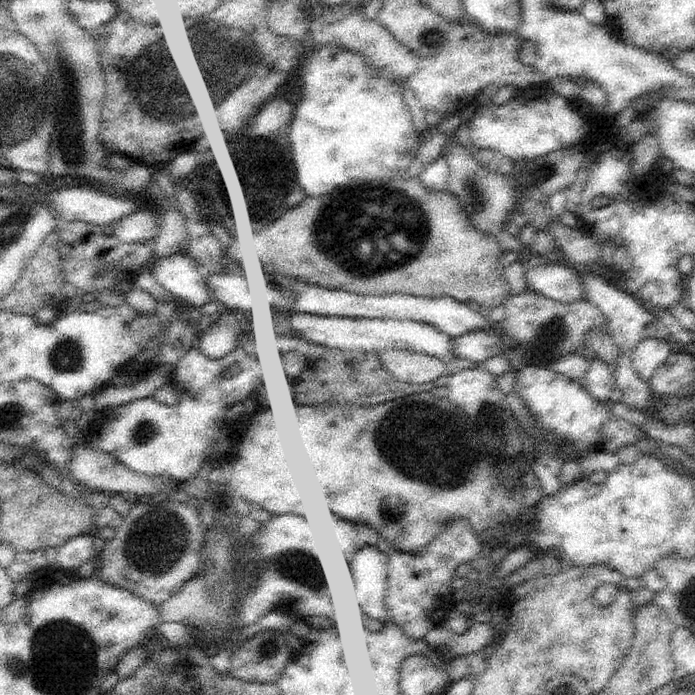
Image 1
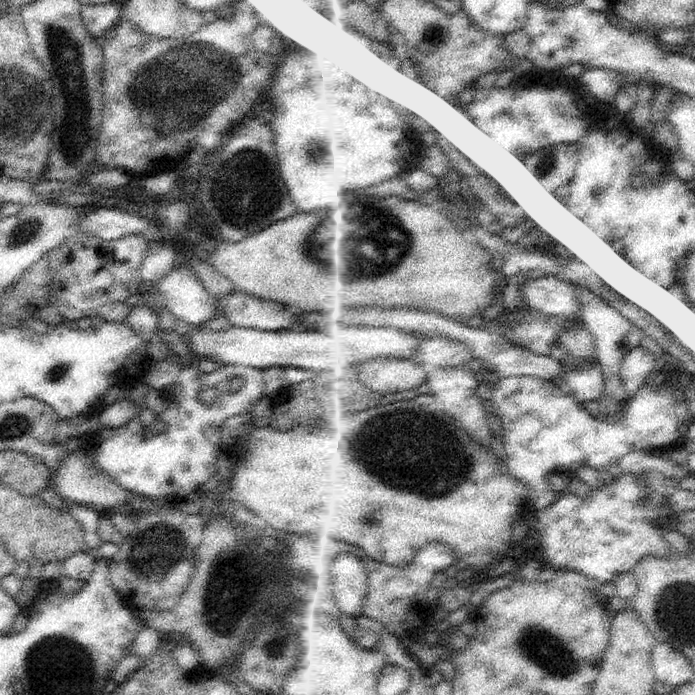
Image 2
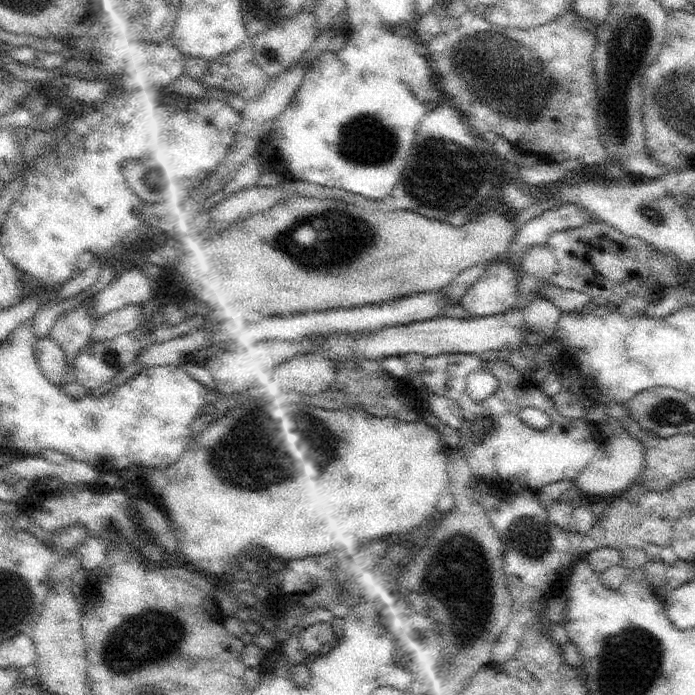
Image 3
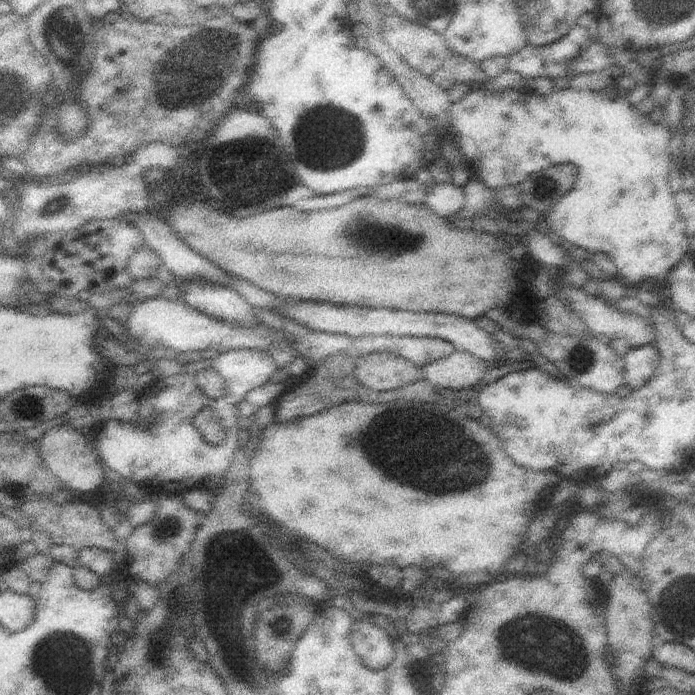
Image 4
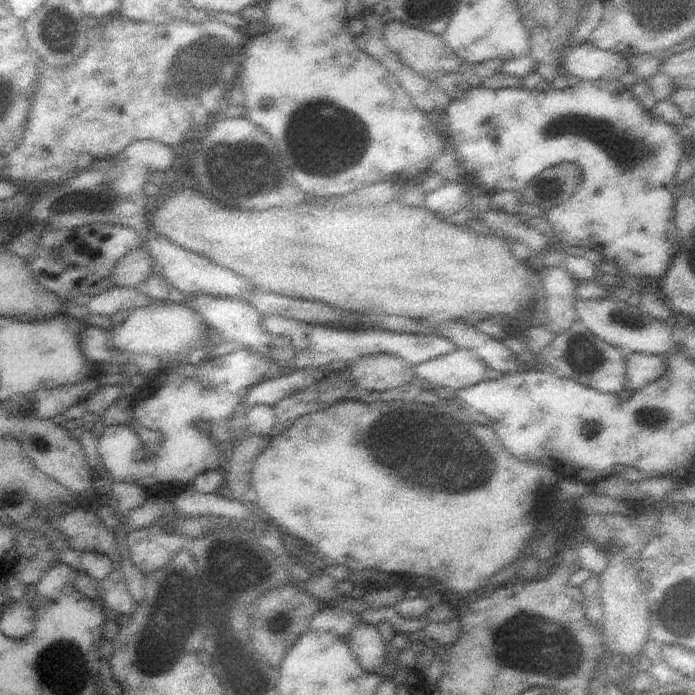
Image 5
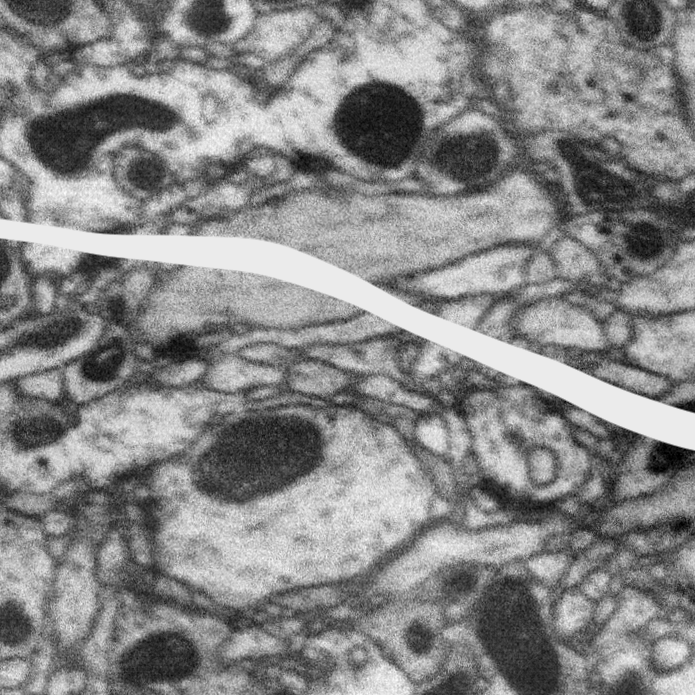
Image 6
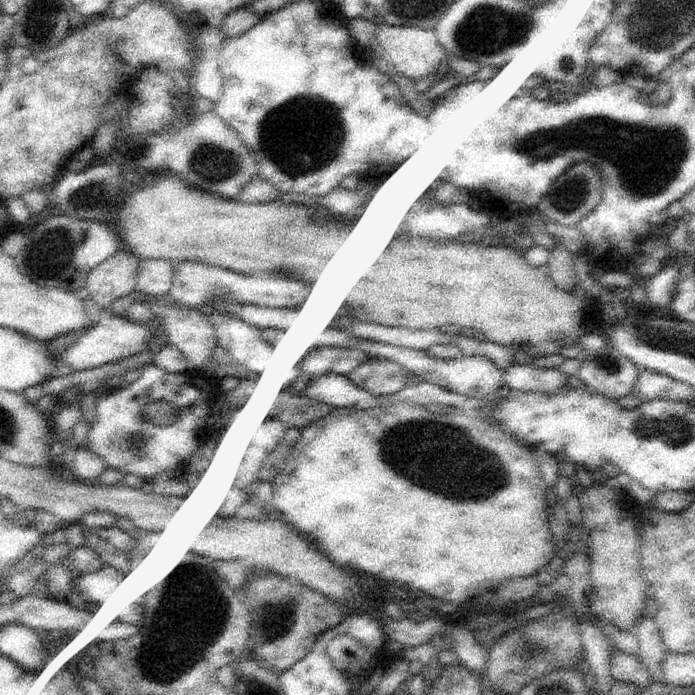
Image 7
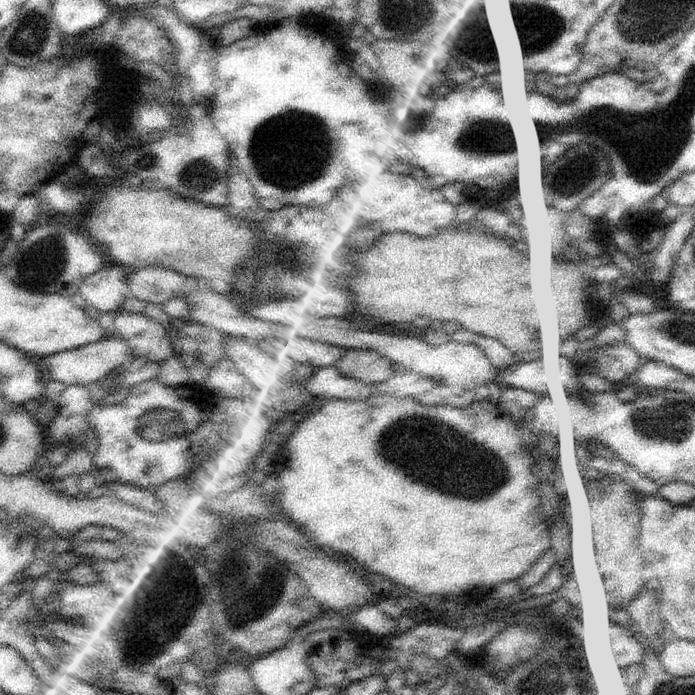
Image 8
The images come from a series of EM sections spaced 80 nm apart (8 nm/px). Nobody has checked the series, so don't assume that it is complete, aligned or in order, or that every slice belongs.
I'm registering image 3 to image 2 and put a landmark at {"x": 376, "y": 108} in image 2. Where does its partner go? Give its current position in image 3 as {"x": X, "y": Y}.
{"x": 312, "y": 106}

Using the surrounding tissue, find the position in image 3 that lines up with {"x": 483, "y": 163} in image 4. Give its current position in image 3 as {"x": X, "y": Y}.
{"x": 213, "y": 167}

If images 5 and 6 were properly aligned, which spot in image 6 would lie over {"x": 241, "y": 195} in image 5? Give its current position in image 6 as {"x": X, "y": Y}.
{"x": 456, "y": 183}

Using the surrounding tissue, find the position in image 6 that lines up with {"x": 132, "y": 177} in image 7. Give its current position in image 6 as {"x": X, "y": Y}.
{"x": 560, "y": 169}

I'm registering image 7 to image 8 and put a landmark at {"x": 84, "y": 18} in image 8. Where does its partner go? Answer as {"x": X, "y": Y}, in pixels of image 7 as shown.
{"x": 90, "y": 6}

